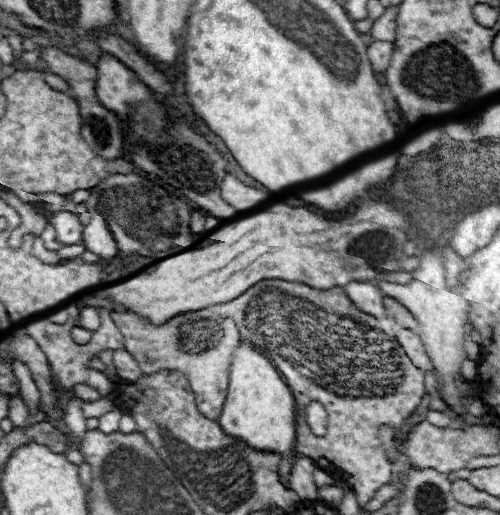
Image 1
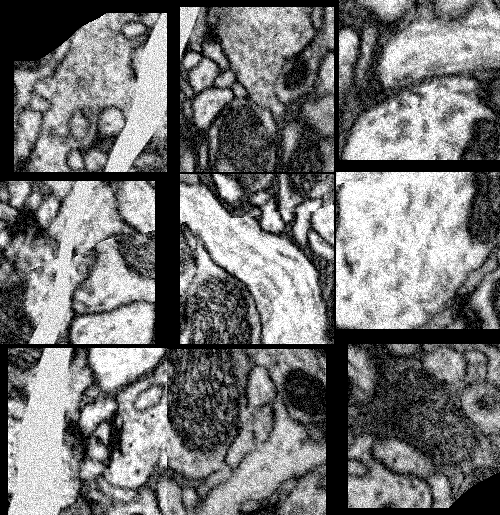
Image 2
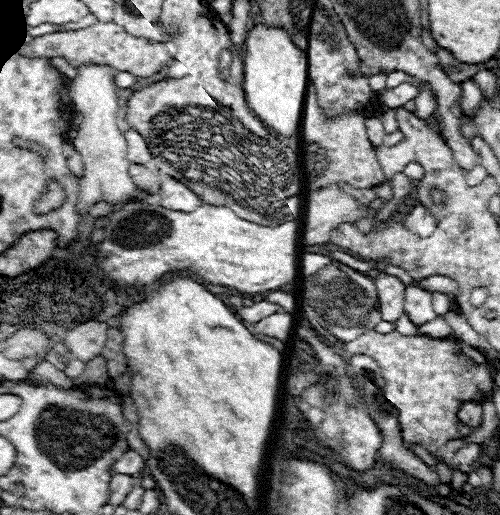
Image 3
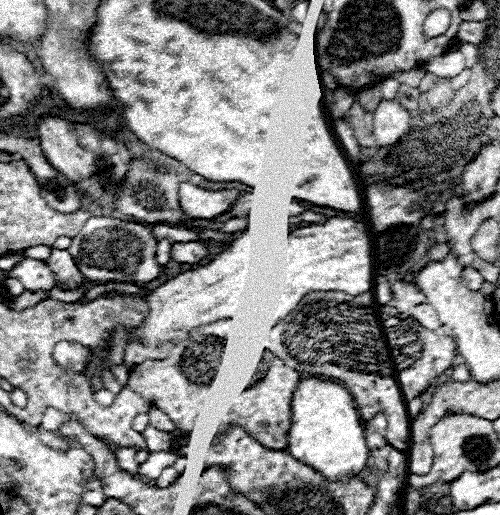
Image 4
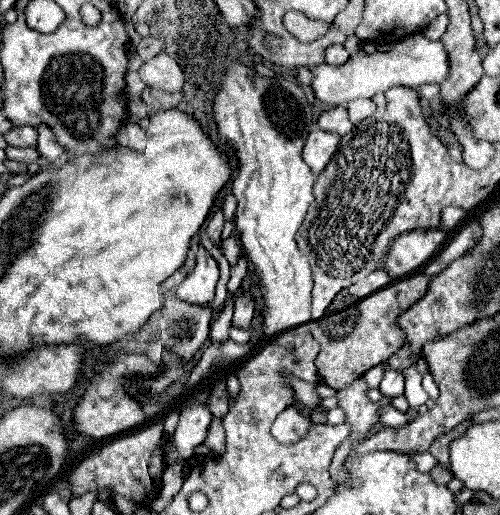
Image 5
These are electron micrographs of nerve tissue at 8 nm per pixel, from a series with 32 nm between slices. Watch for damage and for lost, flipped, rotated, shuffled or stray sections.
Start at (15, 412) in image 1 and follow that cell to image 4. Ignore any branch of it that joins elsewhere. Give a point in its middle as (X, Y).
(85, 514)

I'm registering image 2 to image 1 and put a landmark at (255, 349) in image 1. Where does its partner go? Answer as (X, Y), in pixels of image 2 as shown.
(185, 308)

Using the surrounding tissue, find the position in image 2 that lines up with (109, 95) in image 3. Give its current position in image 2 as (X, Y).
(211, 496)

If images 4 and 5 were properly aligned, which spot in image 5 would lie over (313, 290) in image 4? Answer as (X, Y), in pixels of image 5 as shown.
(295, 235)

